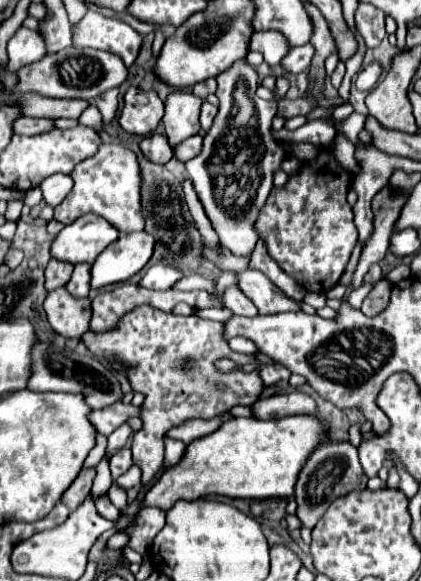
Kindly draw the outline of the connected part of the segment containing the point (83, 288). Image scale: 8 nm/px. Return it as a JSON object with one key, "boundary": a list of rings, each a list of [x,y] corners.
{"boundary":[[[77,264],[75,270],[73,270],[73,276],[71,280],[67,282],[67,290],[71,296],[75,298],[87,298],[89,296],[89,268],[91,264]]]}

